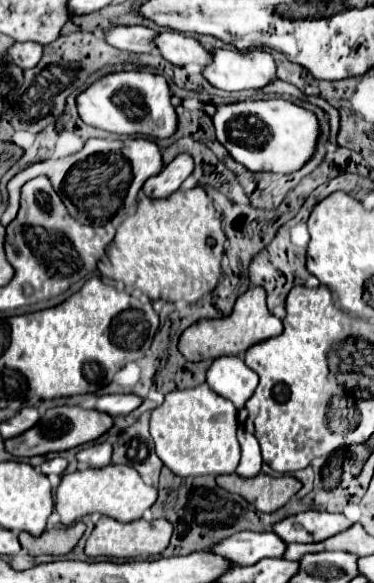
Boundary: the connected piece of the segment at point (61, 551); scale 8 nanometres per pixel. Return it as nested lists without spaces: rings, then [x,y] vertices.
[[[75,523],[63,529],[47,529],[39,537],[29,533],[19,533],[19,543],[29,551],[29,555],[65,555],[69,553],[81,535],[85,533],[85,523]]]

